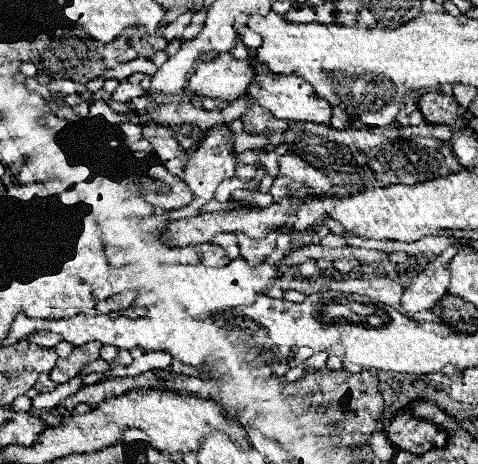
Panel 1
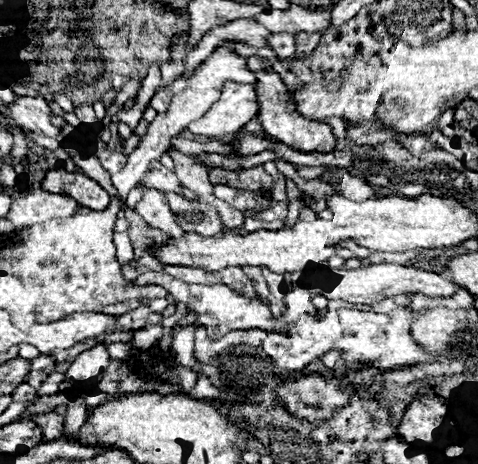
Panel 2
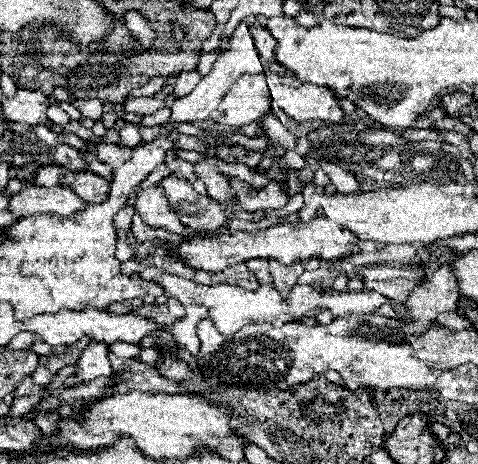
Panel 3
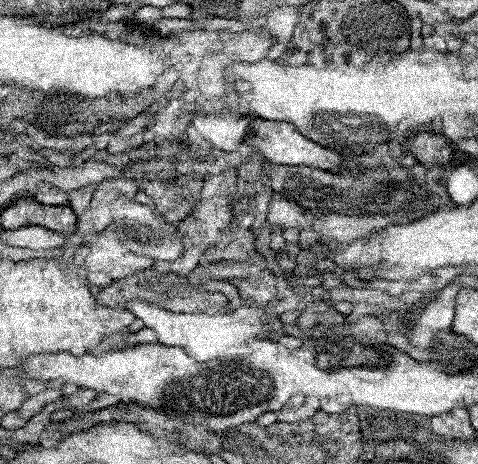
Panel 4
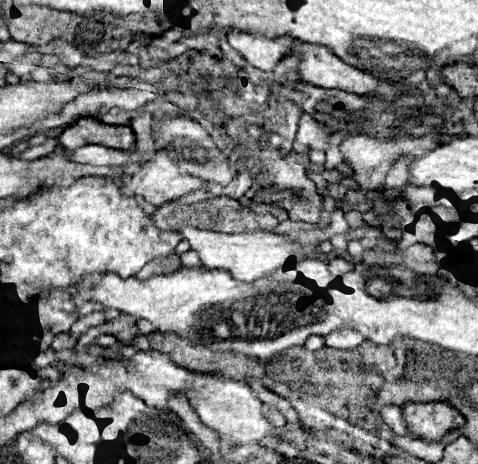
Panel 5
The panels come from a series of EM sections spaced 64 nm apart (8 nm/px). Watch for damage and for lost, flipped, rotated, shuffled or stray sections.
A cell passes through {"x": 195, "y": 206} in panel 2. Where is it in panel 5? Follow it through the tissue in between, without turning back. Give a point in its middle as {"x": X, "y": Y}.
{"x": 192, "y": 150}

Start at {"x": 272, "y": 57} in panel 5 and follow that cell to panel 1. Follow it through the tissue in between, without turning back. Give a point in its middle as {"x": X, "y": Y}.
{"x": 224, "y": 78}

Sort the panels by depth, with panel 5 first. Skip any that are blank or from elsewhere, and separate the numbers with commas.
5, 4, 1, 3, 2

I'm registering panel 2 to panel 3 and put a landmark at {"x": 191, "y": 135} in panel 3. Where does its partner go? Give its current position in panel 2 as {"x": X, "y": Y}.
{"x": 173, "y": 146}

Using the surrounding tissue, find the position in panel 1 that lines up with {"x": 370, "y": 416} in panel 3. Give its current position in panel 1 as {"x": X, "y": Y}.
{"x": 372, "y": 399}

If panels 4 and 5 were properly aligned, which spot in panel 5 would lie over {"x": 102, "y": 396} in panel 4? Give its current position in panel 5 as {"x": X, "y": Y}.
{"x": 141, "y": 323}

